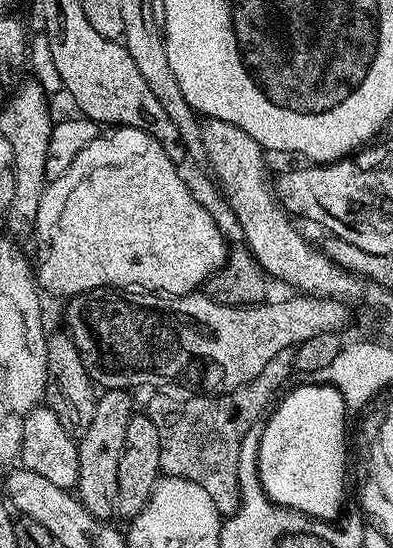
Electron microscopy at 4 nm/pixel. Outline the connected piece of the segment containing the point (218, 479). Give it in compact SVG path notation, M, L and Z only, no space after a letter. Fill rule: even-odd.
M284 349L271 358L265 369L252 380L252 388L248 388L248 392L234 390L227 398L196 400L193 405L184 405L184 412L176 412L176 428L172 428L172 436L164 436L161 473L189 480L198 486L204 484L202 490L210 494L210 502L214 502L221 517L227 518L239 511L242 489L236 485L236 452L240 438L244 435L244 428L255 420L256 412L264 408L264 400L272 396L272 388L276 388L280 380L286 380L284 372L294 372L293 362L293 349Z

